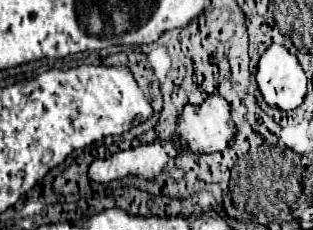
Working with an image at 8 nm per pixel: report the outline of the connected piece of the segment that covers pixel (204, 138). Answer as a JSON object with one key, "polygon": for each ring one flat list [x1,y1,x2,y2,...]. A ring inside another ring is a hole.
{"polygon":[[210,96,202,104,186,104,180,112,176,122,176,138,170,140,176,152,190,152,190,154,214,154,222,152,238,134,230,118,230,104,222,96]]}

